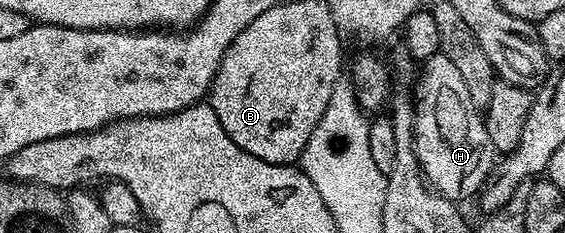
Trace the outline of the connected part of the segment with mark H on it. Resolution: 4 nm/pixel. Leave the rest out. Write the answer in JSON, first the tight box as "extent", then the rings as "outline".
{"extent":[413,55,495,201],"outline":[[[432,55],[420,64],[419,74],[415,79],[415,110],[417,116],[413,140],[417,146],[417,159],[421,162],[421,170],[426,180],[454,201],[462,201],[461,199],[467,198],[468,195],[476,196],[495,166],[495,152],[487,137],[482,112],[471,101],[467,94],[467,85],[463,85],[462,75],[446,55]]]}

